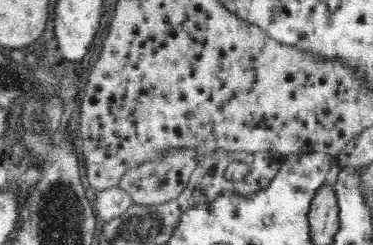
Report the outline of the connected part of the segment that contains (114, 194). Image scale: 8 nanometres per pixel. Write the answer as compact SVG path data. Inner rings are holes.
M116 185L96 191L95 196L96 199L92 202L93 209L103 223L121 216L133 203L128 192Z

